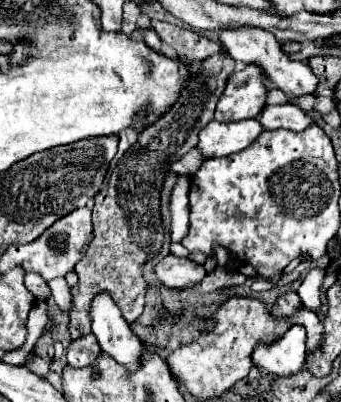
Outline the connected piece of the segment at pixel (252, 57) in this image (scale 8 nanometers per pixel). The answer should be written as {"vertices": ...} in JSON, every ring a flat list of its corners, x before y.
{"vertices":[[240,27,236,31,230,31,230,29,220,29,218,31,220,35,220,41,224,43,226,51,230,53,232,59,240,61,240,63,256,63,262,67,262,71,272,79,272,83,282,89,290,99,300,99,304,95,312,95,316,93,316,87,318,87,318,77,312,73,312,69,302,63,302,61,290,61,282,49,280,49,280,43,276,41,276,37,270,33,270,31,264,31,264,29,256,29,256,27]]}

